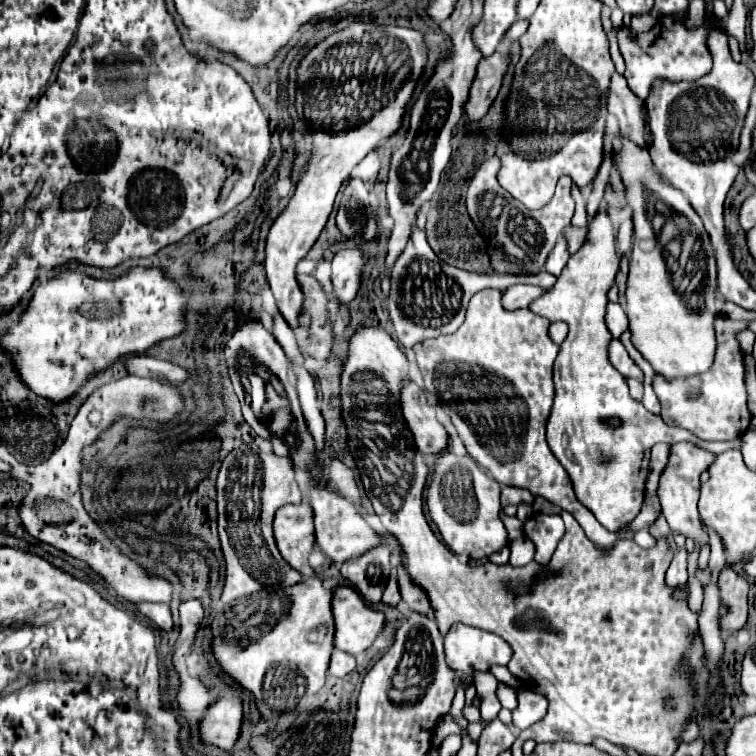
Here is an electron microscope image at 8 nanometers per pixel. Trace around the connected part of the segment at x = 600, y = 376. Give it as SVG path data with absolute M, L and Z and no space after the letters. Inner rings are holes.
M598 212L590 222L584 246L570 256L556 286L548 290L548 296L530 304L532 312L548 318L550 322L564 320L570 326L554 362L556 398L546 422L548 446L568 472L576 498L610 532L622 530L638 516L644 501L648 458L656 442L676 444L680 440L692 440L694 444L704 444L710 452L740 448L740 438L732 442L702 442L684 428L672 428L628 394L626 378L610 364L608 344L612 336L604 322L608 304L606 292L614 284L618 262L612 222L606 212ZM608 418L618 418L620 426L610 426L606 422Z

